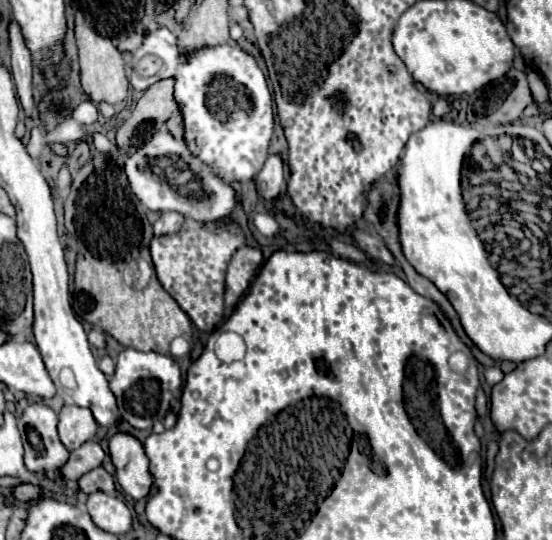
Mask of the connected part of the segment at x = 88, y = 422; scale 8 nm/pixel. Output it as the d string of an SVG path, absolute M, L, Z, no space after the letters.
M64 405L58 415L58 435L68 451L74 451L82 443L94 439L98 423L90 409L78 405Z

